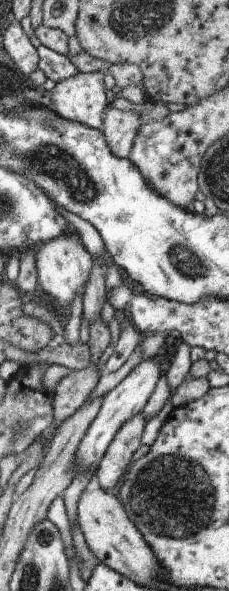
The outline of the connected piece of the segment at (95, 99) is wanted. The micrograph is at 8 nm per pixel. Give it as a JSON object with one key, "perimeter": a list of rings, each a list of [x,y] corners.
{"perimeter":[[[78,72],[72,78],[56,82],[50,92],[52,110],[56,112],[56,116],[100,130],[104,122],[104,112],[108,110],[102,76],[104,72]]]}

